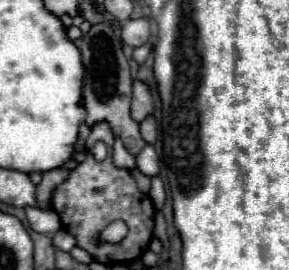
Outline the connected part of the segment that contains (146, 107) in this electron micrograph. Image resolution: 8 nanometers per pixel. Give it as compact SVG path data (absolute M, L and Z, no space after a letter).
M134 82L134 94L132 94L132 118L136 122L142 122L148 114L152 114L152 96L148 88L142 82Z

